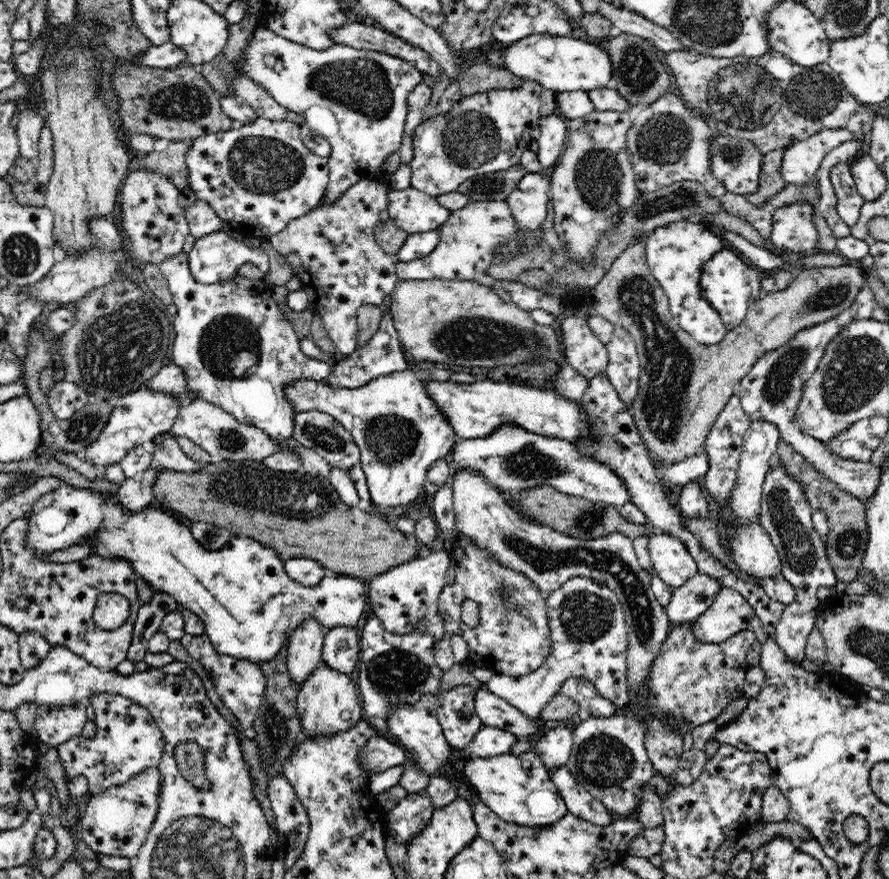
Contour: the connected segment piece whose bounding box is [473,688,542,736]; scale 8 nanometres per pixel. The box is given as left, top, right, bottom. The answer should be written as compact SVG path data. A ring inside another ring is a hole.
M478 688L474 697L475 714L482 724L499 728L516 736L529 736L537 732L542 722L524 716L517 708L503 698L492 694L486 688Z

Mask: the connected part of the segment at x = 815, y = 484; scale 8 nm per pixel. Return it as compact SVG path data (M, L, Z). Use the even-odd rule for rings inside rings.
M782 439L778 442L777 453L782 467L786 468L786 471L802 485L802 491L810 506L814 510L820 509L826 513L829 526L828 536L825 540L826 554L834 569L836 579L840 583L855 581L858 578L858 569L862 567L869 535L865 504L854 495L842 490Z

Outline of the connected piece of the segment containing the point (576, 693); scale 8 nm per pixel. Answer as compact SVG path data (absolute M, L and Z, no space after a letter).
M568 677L561 686L561 692L580 705L584 716L606 718L614 714L618 707L600 695L594 684L580 677Z

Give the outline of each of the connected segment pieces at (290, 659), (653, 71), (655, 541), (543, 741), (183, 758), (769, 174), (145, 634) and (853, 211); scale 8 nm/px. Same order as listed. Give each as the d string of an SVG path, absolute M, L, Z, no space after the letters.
M310 617L299 622L294 632L289 636L286 646L288 673L290 673L290 679L298 685L298 690L301 684L310 676L310 673L318 666L318 663L322 661L322 649L326 631L320 625L320 621Z
M622 32L608 41L607 51L611 58L612 86L631 106L653 104L670 86L672 78L662 65L662 51L653 46L649 40Z
M665 532L654 533L648 548L654 573L666 585L678 588L697 576L696 561L681 540Z
M559 725L543 734L531 750L542 759L544 767L552 772L553 768L564 766L569 761L572 747L572 728Z
M180 742L174 750L181 776L196 788L206 792L212 788L204 770L204 749L196 742Z
M776 149L762 155L762 168L759 176L759 189L746 195L748 201L758 208L766 208L767 200L780 192L787 183L780 174L783 149Z
M158 591L152 595L150 602L141 603L127 652L127 659L136 664L137 668L143 666L144 655L149 651L150 637L160 628L164 616L177 608L178 601L172 595Z
M835 164L830 169L829 177L837 196L837 213L848 226L853 227L858 222L865 200L858 192L849 164Z

